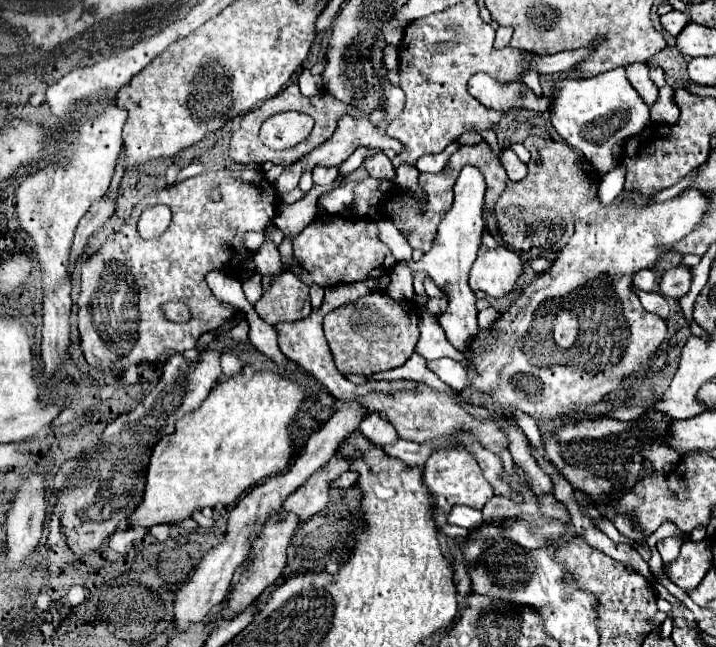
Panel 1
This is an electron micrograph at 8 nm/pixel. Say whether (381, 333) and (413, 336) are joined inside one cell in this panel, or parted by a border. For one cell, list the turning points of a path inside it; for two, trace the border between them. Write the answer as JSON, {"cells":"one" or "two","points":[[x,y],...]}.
{"cells":"one","points":[[401,341]]}

